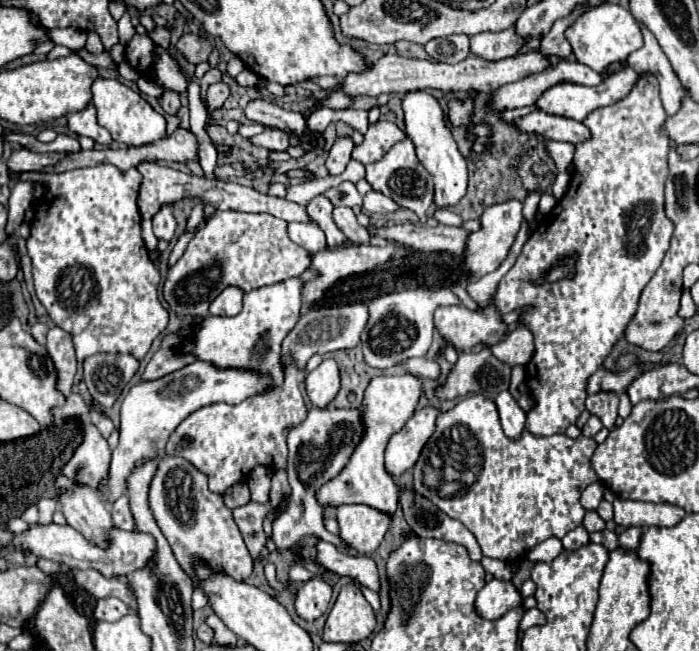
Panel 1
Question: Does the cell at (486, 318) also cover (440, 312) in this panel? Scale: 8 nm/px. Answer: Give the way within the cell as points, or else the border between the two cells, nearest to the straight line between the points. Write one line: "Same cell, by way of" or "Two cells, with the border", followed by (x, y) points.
Same cell, by way of (463, 317)

